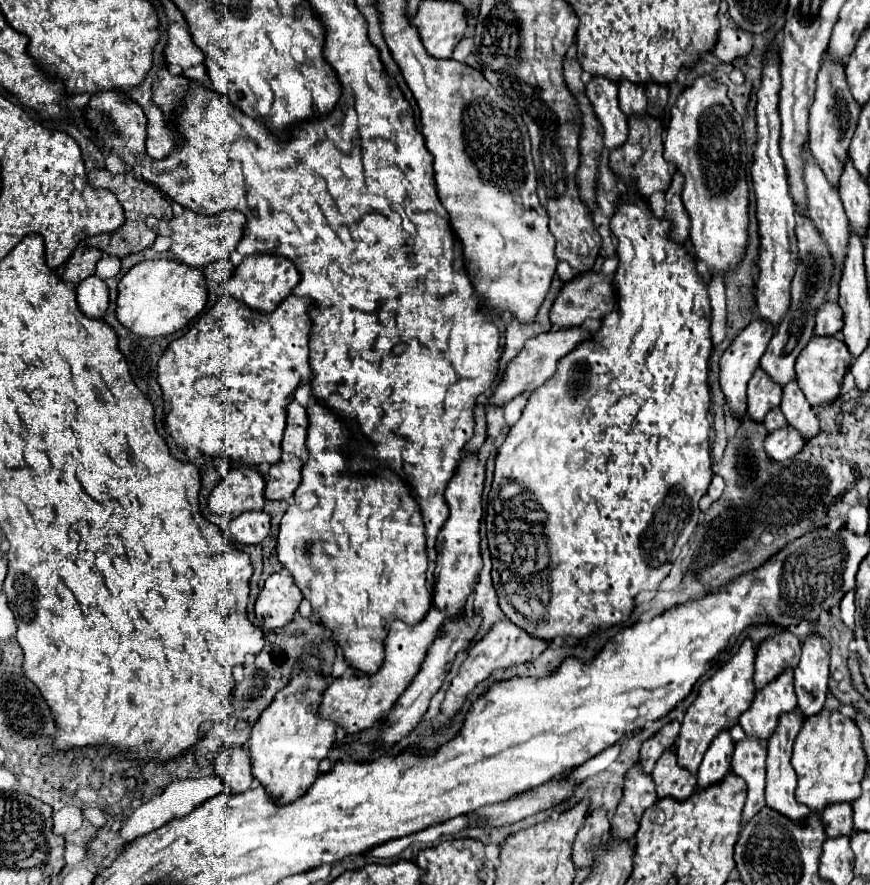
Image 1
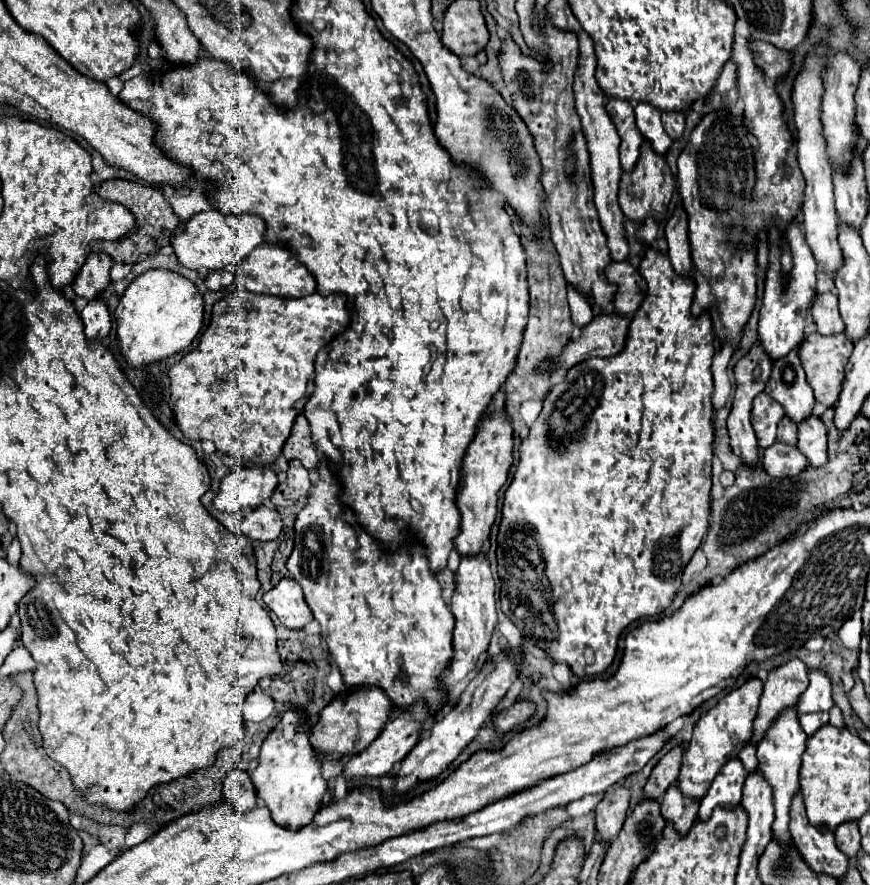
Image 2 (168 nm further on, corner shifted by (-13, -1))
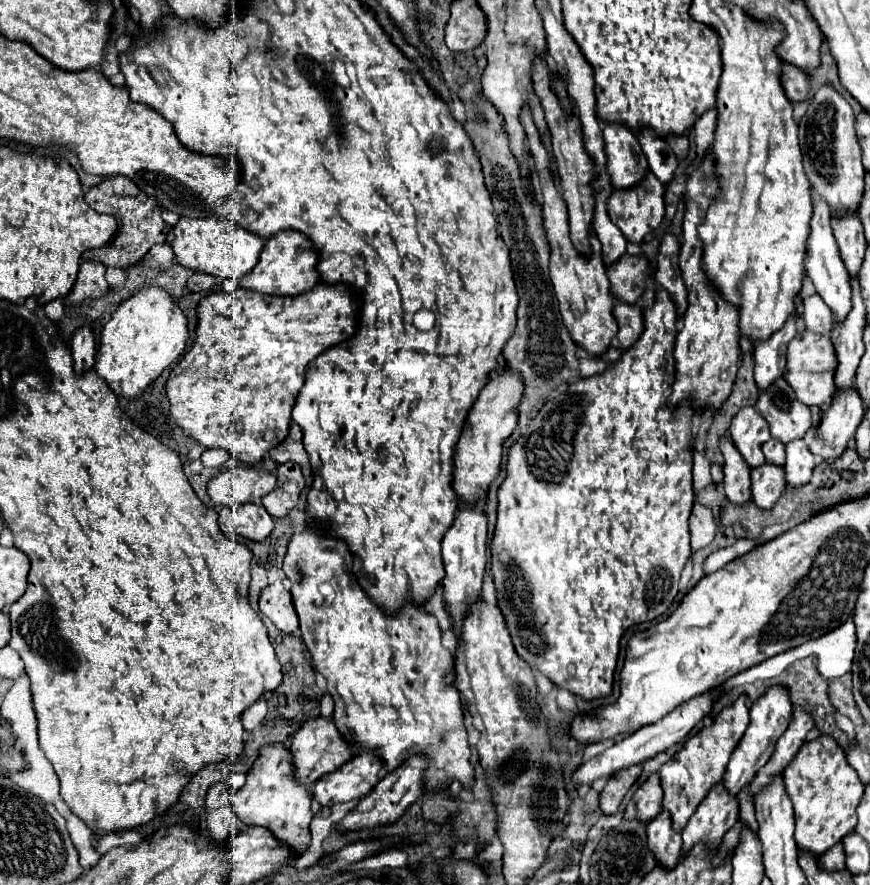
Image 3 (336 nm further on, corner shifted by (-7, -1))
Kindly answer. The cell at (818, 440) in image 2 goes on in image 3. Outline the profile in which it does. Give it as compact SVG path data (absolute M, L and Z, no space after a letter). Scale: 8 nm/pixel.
M793 440L787 446L787 460L785 460L785 482L791 488L805 486L811 480L811 472L815 468L815 458L809 452L803 440Z

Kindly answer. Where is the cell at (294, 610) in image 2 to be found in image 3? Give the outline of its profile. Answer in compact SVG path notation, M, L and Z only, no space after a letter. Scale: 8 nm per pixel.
M281 580L263 588L259 598L259 610L281 630L281 632L295 632L299 628L297 612L293 608L291 592L285 588Z

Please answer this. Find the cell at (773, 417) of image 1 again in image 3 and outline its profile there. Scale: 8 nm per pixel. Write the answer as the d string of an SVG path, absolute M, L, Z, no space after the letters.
M771 438L769 442L763 444L763 454L765 454L767 464L773 464L773 466L785 464L785 446L781 442L777 442L775 438Z

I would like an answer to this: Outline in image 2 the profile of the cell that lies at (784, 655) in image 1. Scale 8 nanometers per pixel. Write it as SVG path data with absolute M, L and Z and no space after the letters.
M791 658L783 666L771 670L765 680L765 688L761 694L761 704L757 718L753 722L753 738L755 744L759 738L763 738L767 726L773 722L773 718L787 706L795 706L803 690L807 688L807 666L803 666L803 660Z

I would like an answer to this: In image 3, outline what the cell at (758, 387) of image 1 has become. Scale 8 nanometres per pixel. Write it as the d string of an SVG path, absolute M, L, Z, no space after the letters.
M745 406L737 412L731 422L729 436L749 468L757 468L765 462L761 446L771 438L771 434L765 418L761 418L753 406Z

